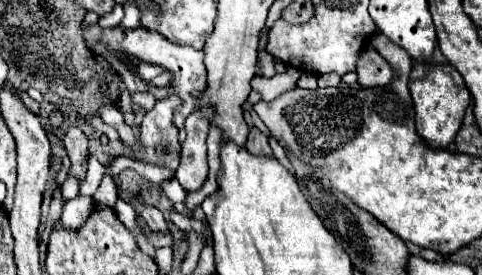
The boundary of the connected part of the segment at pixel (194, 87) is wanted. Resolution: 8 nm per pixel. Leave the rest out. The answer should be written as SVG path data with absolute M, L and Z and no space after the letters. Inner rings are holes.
M89 26L89 28L81 28L81 34L83 34L87 46L93 52L101 54L115 68L115 72L119 72L119 76L127 84L129 92L151 92L155 98L165 98L167 94L179 94L183 98L183 106L179 106L179 114L175 114L175 124L179 128L183 128L185 118L195 110L195 106L201 100L201 94L207 90L207 68L203 62L203 50L173 44L159 32L151 32L145 28L137 28L137 30L107 28L107 30L103 30L99 26ZM137 62L149 62L149 64L165 68L167 72L171 72L171 84L165 88L157 88L151 82L145 82L139 76L139 72L135 72Z

